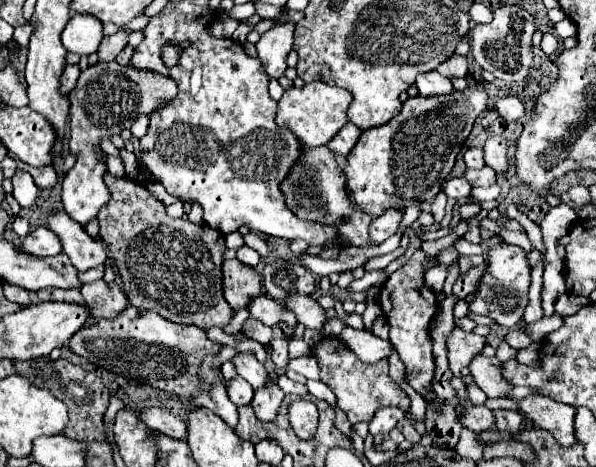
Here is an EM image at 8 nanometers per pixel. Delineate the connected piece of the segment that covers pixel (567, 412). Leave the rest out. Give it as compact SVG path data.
M532 394L532 396L522 398L518 402L518 408L526 414L526 418L532 420L536 428L548 430L560 446L570 446L578 442L574 438L576 408L560 404L542 394Z

